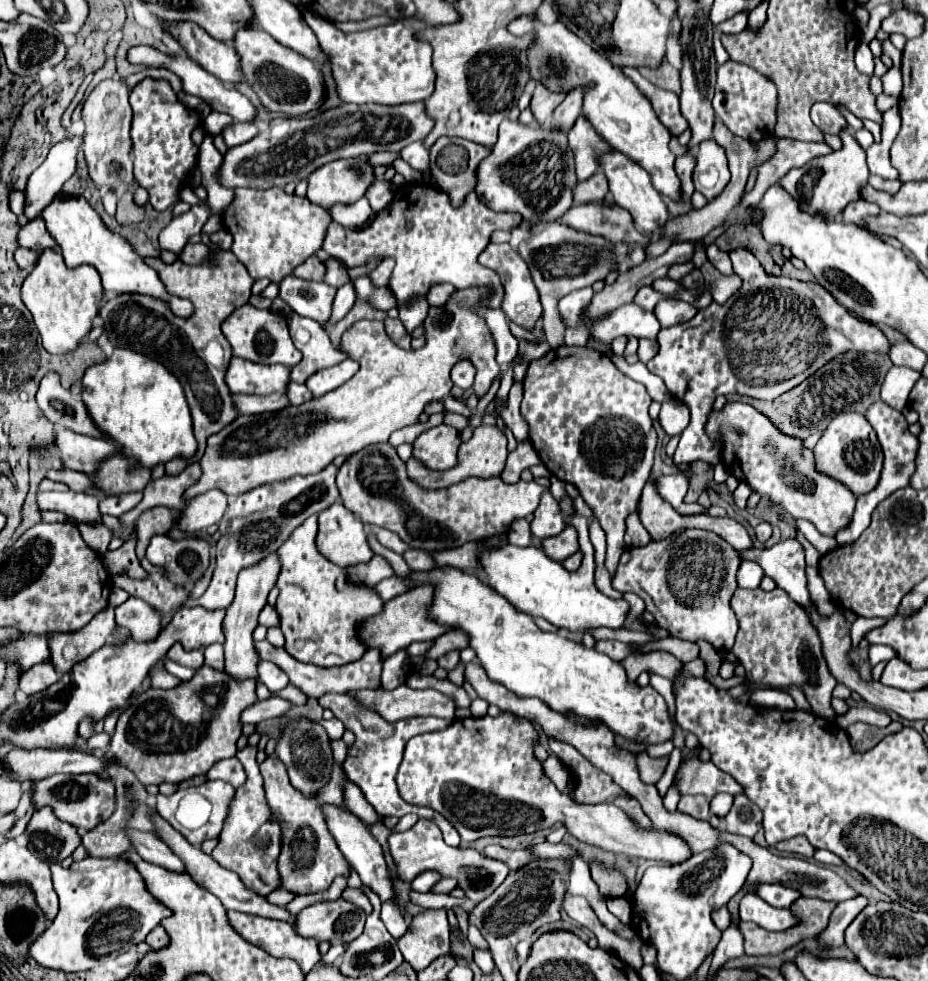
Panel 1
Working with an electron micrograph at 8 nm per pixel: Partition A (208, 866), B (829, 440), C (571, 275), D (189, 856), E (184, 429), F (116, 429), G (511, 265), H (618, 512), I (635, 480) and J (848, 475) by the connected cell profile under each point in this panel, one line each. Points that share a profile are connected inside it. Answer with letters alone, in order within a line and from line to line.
A D
B J
C
E F
G
H I

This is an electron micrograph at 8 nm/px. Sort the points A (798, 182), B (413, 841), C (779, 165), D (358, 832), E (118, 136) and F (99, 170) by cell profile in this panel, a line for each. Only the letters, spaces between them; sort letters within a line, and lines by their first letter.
A
B
C
D
E F

